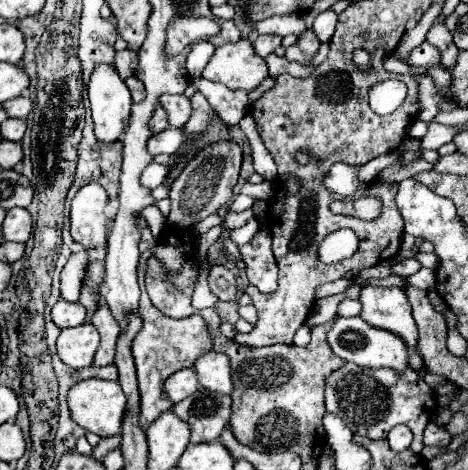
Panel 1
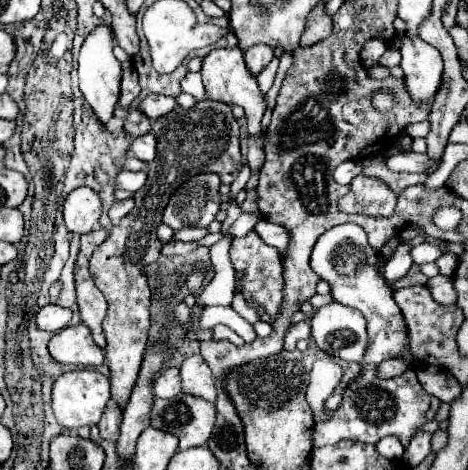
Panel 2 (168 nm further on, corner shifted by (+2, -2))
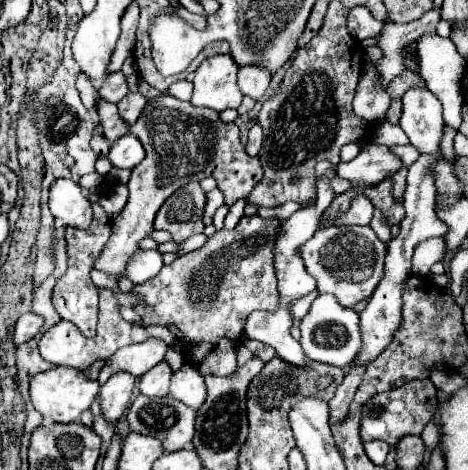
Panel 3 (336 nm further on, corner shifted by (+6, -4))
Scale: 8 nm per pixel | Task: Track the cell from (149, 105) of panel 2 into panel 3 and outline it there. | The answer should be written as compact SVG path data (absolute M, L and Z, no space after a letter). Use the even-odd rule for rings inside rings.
M128 92L120 102L118 102L118 114L122 120L126 120L128 126L134 124L134 120L138 120L142 108L146 106L146 98L142 94L136 92Z

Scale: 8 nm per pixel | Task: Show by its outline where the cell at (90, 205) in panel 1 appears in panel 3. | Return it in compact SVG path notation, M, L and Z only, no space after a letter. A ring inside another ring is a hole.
M56 178L50 186L48 206L54 218L74 228L88 228L92 222L92 208L86 192L74 180Z

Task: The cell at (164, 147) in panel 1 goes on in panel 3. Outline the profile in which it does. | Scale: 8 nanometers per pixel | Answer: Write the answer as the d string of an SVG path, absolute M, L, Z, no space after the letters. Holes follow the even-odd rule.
M126 134L110 146L108 160L114 168L134 168L144 160L144 148L136 136Z

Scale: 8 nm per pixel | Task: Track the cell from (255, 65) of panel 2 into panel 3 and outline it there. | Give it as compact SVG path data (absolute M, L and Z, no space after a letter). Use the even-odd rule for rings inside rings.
M242 66L238 70L238 86L244 96L250 96L254 100L260 100L266 94L266 88L270 84L270 74L262 72L254 66Z

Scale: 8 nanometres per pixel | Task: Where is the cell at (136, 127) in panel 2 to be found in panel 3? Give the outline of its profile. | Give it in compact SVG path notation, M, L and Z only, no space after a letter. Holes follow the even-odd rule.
M96 100L96 112L100 116L100 126L102 126L102 136L108 140L108 142L114 142L118 140L120 136L124 136L128 132L128 126L126 122L118 116L118 110L114 104L110 102L104 102L104 100Z

